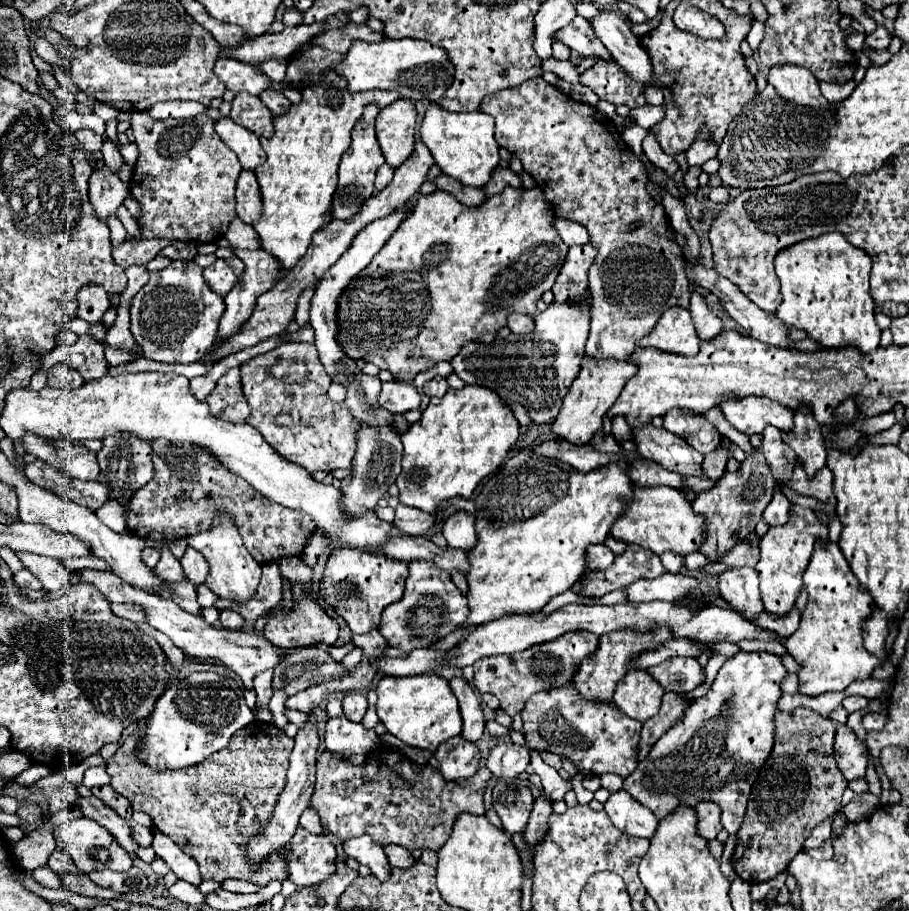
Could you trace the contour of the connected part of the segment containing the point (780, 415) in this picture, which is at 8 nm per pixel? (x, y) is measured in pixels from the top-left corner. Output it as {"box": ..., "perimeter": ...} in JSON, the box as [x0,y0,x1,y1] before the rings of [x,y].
{"box":[718,395,792,435],"perimeter":[[[750,395],[732,401],[726,399],[718,405],[718,409],[724,413],[734,429],[746,435],[762,433],[766,425],[774,425],[778,429],[792,429],[792,409],[766,397]]]}

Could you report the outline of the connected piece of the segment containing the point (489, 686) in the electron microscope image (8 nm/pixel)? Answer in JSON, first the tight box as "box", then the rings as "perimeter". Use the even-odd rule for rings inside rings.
{"box":[474,631,600,717],"perimeter":[[[570,631],[554,641],[532,645],[520,653],[512,655],[492,655],[482,657],[474,663],[474,687],[480,693],[490,693],[500,699],[500,709],[510,717],[518,715],[524,709],[524,703],[540,693],[564,687],[572,681],[582,659],[590,657],[600,645],[600,637],[588,631]]]}

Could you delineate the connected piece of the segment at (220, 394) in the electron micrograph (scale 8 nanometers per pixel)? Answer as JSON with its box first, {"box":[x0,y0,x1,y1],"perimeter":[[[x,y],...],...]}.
{"box":[206,367,250,423],"perimeter":[[[232,367],[226,375],[218,379],[216,389],[208,395],[206,403],[210,405],[210,413],[214,417],[220,417],[228,423],[246,423],[250,409],[242,393],[240,367]]]}

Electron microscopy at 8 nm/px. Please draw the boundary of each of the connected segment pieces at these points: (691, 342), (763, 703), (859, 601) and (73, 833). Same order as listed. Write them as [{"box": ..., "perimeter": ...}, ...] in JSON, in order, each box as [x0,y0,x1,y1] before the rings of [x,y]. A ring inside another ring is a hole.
[{"box":[640,307,700,355],"perimeter":[[[680,307],[668,309],[668,313],[656,323],[656,329],[640,341],[640,347],[656,347],[676,355],[696,355],[698,345],[700,337],[696,337],[692,315],[688,309]]]},{"box":[624,651,788,835],"perimeter":[[[740,651],[732,659],[728,659],[722,669],[718,671],[718,677],[712,683],[712,689],[700,697],[694,699],[688,707],[688,713],[680,723],[676,723],[672,729],[662,735],[648,757],[638,763],[636,771],[624,779],[624,789],[642,805],[646,805],[658,819],[666,817],[676,805],[686,803],[688,807],[694,807],[698,801],[716,801],[722,809],[722,827],[736,835],[746,813],[746,803],[750,797],[752,781],[756,779],[756,773],[768,759],[772,747],[774,747],[774,715],[778,713],[778,701],[782,697],[780,683],[788,677],[786,667],[782,665],[782,657],[766,653],[766,651]]]},{"box":[784,543,882,695],"perimeter":[[[834,543],[824,545],[822,549],[814,549],[812,559],[808,563],[808,569],[804,573],[804,589],[808,591],[808,605],[802,613],[802,621],[796,633],[792,633],[786,641],[784,647],[788,653],[796,659],[800,665],[800,693],[804,695],[820,695],[826,691],[842,691],[846,689],[852,681],[862,681],[872,675],[872,671],[882,665],[880,657],[874,657],[874,653],[866,651],[864,647],[864,629],[862,625],[868,621],[868,617],[876,611],[876,605],[868,593],[866,587],[862,587],[854,573],[850,571],[848,561],[840,553],[840,547]]]},{"box":[54,817,132,873],"perimeter":[[[88,817],[74,819],[66,825],[60,825],[54,831],[54,837],[56,837],[56,843],[72,857],[74,865],[82,873],[92,873],[92,871],[102,871],[102,869],[128,871],[132,867],[130,853],[118,845],[118,841],[112,837],[112,833],[108,833],[108,829],[104,829],[102,825],[96,825],[96,821],[92,821]]]}]

